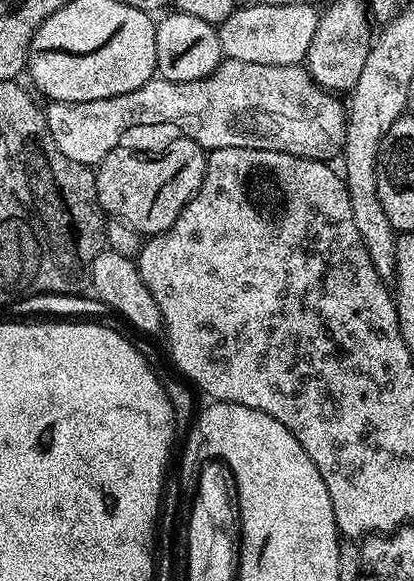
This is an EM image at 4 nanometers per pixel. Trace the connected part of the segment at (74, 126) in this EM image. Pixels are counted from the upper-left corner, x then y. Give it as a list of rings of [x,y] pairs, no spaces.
[[[228,58],[222,59],[221,64],[207,78],[196,80],[195,82],[171,82],[170,80],[162,80],[154,78],[147,81],[143,86],[139,86],[139,90],[131,90],[131,94],[115,94],[115,98],[99,98],[95,102],[59,102],[58,100],[46,103],[43,111],[45,113],[45,121],[47,122],[47,130],[51,130],[51,138],[55,138],[55,146],[59,146],[59,150],[63,150],[63,154],[67,154],[67,158],[71,158],[71,162],[79,162],[80,164],[88,164],[96,166],[101,163],[101,159],[108,154],[114,146],[121,146],[126,143],[125,140],[132,134],[136,128],[177,128],[180,135],[186,136],[194,140],[200,148],[212,150],[215,148],[254,148],[255,150],[275,150],[283,154],[295,154],[304,160],[323,160],[332,161],[332,156],[340,157],[345,146],[345,110],[346,105],[341,104],[334,93],[329,92],[325,88],[320,88],[311,78],[308,67],[301,64],[292,64],[291,66],[259,66],[259,62],[239,62]]]

